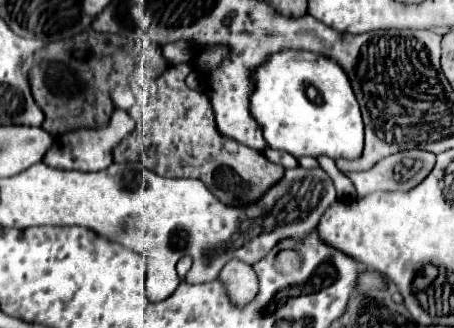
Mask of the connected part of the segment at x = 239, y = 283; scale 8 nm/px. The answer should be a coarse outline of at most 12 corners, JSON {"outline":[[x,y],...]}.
{"outline":[[228,262],[218,278],[237,307],[251,302],[258,279],[251,265]]}

